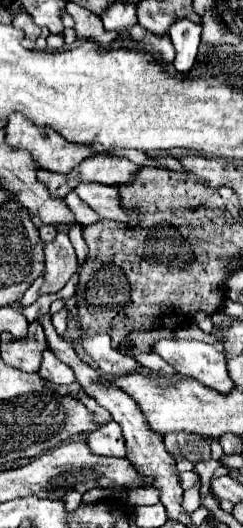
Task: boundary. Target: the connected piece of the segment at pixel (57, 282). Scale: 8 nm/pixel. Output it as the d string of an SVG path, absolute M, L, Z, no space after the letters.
M57 232L55 240L45 242L45 272L27 288L21 298L23 306L33 304L41 294L59 292L77 272L77 256L65 232Z

